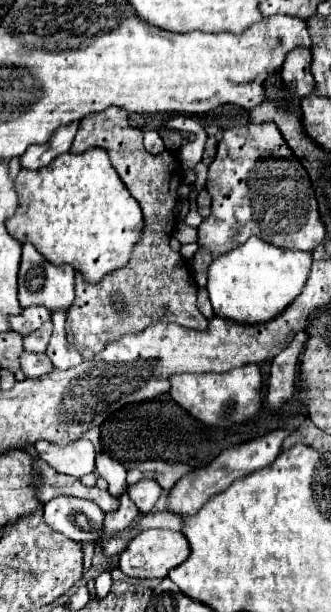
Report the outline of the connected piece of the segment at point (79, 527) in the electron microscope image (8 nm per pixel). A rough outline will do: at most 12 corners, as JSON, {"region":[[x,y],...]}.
{"region":[[60,496],[44,520],[74,542],[102,546],[104,512]]}

